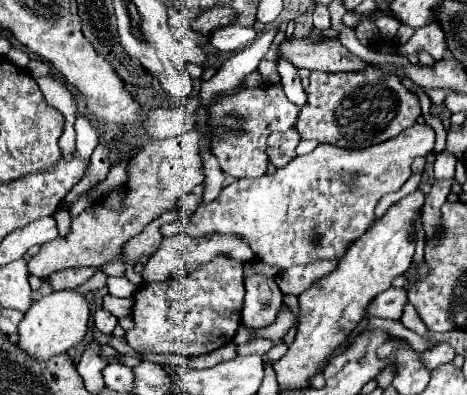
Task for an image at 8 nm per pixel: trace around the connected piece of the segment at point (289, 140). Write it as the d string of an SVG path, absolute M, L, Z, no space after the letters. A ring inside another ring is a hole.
M290 130L290 132L274 132L270 134L268 138L268 156L270 156L270 162L276 166L276 168L282 168L288 164L288 160L292 160L296 156L296 146L300 142L300 136L296 130Z

